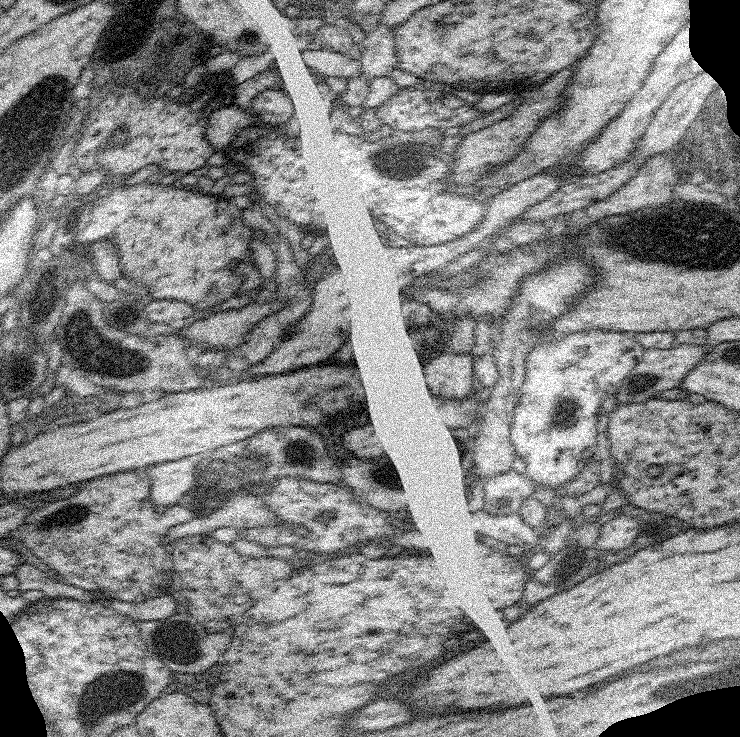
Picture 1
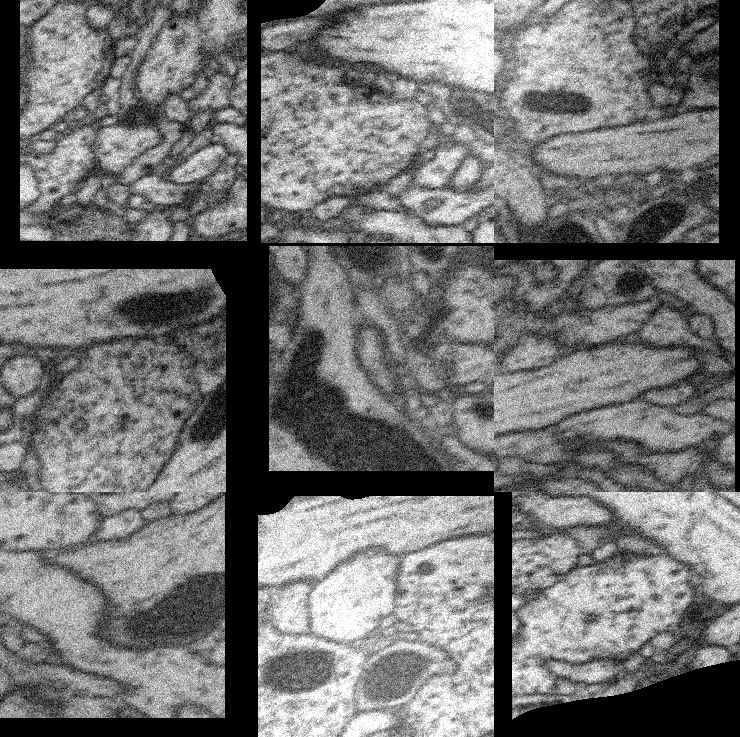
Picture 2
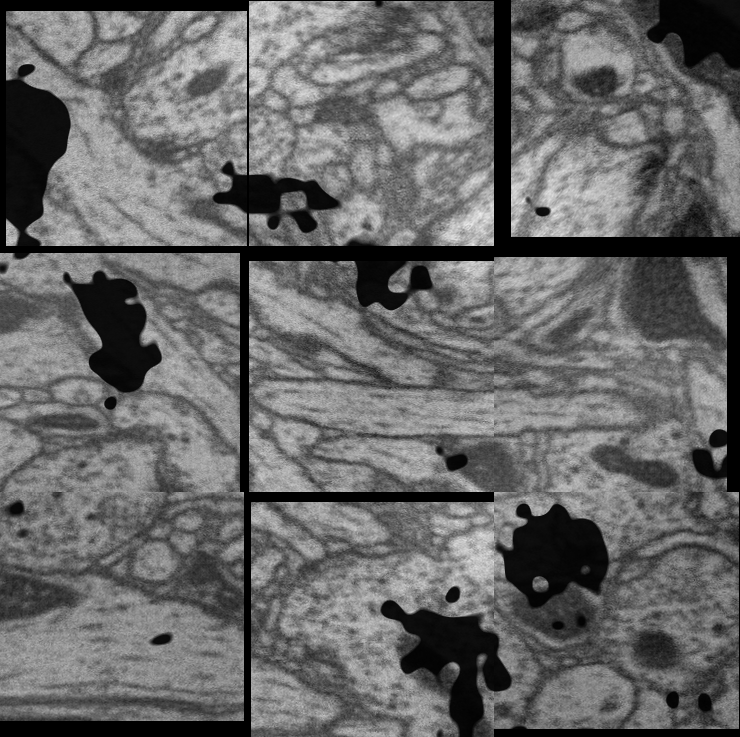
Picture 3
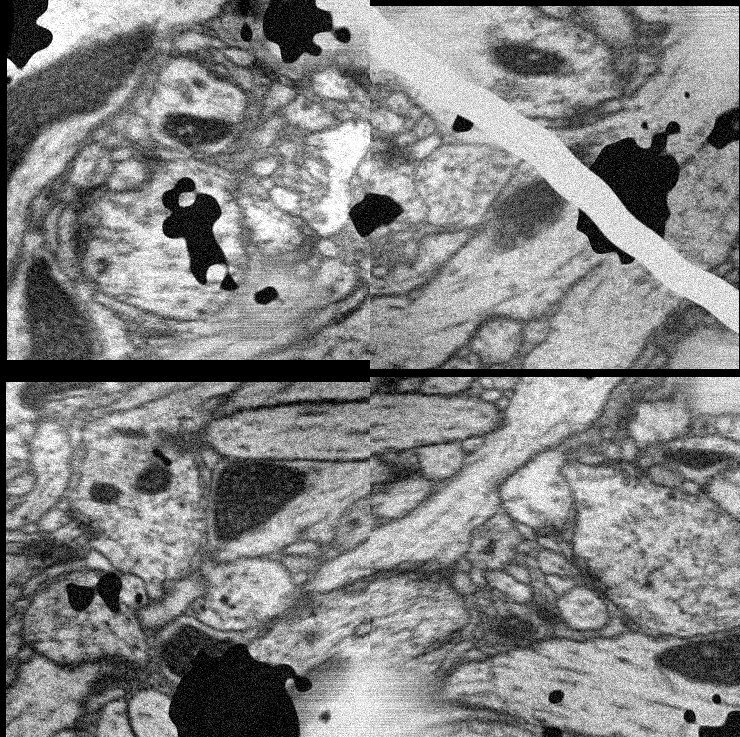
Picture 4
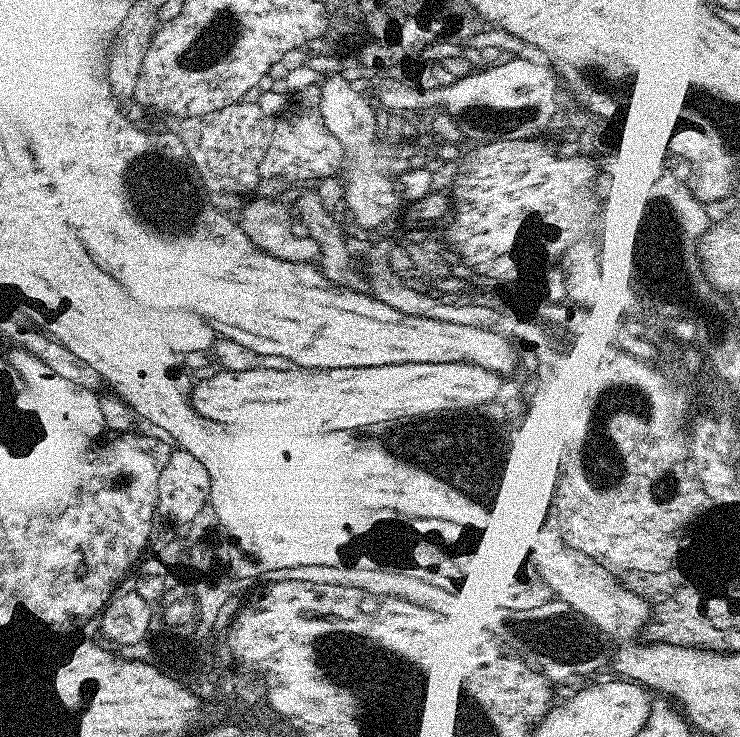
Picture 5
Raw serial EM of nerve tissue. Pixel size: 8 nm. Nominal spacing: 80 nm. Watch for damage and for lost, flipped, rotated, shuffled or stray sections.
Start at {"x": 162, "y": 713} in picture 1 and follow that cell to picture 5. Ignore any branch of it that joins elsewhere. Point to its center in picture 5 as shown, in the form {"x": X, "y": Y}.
{"x": 592, "y": 730}

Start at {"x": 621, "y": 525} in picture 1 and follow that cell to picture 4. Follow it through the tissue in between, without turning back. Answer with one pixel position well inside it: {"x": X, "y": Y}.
{"x": 583, "y": 608}

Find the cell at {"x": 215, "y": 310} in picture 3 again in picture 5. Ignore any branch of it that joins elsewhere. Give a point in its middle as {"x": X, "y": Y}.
{"x": 184, "y": 330}

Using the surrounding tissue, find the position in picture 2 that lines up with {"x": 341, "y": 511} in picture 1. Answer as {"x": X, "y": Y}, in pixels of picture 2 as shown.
{"x": 556, "y": 277}

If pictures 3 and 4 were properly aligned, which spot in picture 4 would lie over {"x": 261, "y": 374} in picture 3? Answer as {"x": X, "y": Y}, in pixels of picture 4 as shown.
{"x": 461, "y": 391}

